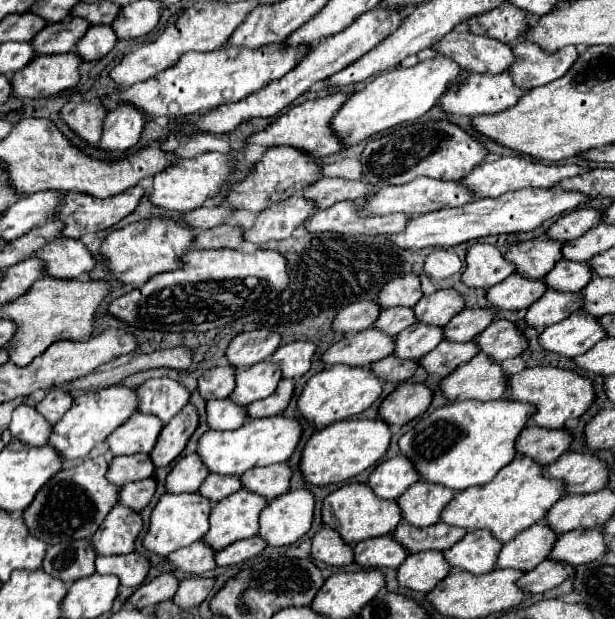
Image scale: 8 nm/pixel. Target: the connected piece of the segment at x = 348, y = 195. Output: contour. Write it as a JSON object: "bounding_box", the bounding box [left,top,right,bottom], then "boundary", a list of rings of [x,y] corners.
{"bounding_box":[302,177,372,209],"boundary":[[[322,177],[314,185],[308,185],[302,195],[308,197],[308,201],[314,201],[318,209],[332,207],[338,201],[360,201],[368,197],[372,191],[372,185],[364,181],[348,181],[340,177]]]}

